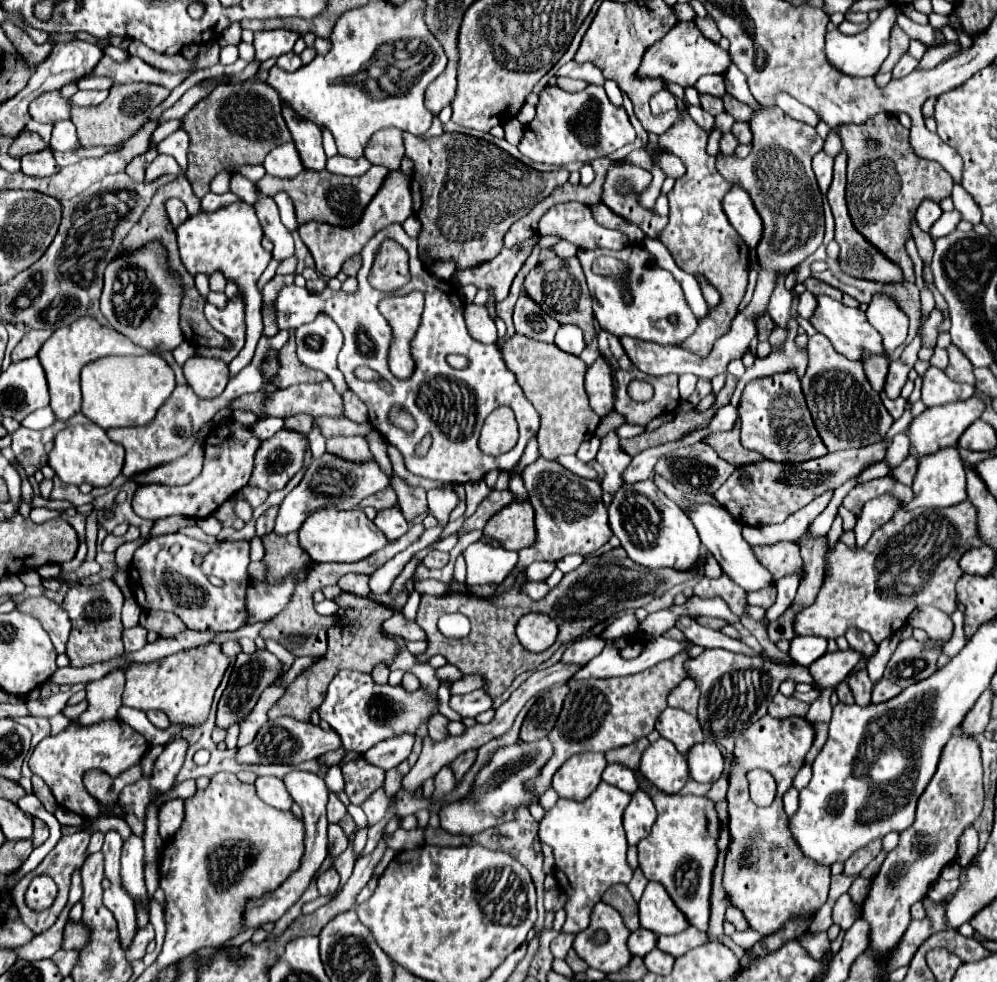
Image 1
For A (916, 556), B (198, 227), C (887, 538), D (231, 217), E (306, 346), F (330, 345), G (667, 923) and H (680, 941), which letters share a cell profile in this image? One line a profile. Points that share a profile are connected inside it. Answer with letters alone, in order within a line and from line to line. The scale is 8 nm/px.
A C
B D
E F
G
H

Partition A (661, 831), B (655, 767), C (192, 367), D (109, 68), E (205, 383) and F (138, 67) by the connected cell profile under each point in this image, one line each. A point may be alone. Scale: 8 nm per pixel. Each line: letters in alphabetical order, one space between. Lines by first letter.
A
B
C E
D F

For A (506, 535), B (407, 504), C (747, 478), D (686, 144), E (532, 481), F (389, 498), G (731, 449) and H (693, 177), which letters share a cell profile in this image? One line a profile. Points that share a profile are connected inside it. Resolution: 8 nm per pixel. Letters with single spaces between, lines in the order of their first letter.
A
B
C
D H
E
F
G

